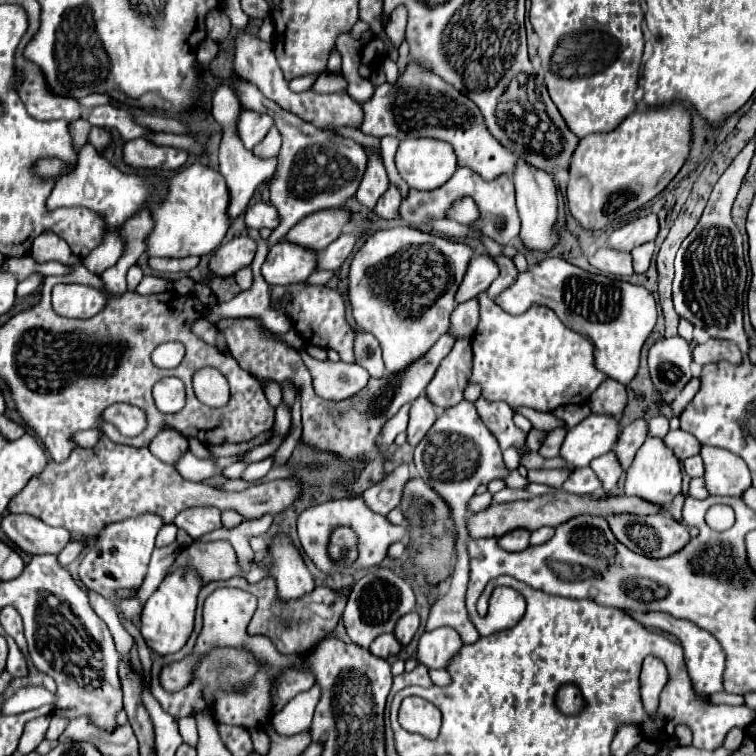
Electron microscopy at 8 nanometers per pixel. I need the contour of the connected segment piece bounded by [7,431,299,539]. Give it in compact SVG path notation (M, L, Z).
M103 431L99 433L101 439L97 447L77 447L77 451L73 451L73 455L65 459L65 463L49 459L45 469L29 479L27 487L23 487L23 491L9 501L7 511L33 515L47 525L65 527L67 531L71 531L73 537L91 539L93 535L97 535L97 531L101 531L101 527L119 519L137 517L145 511L161 515L165 523L173 523L175 515L183 509L201 505L217 507L219 511L233 509L245 519L259 519L263 515L281 513L299 497L299 487L295 479L267 481L239 493L219 491L215 487L209 487L207 483L193 483L183 479L167 463L161 463L157 457L153 457L147 447L137 449L113 443Z

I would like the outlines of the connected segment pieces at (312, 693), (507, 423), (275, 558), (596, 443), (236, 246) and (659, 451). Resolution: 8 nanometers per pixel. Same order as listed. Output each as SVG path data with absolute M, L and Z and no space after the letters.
M317 685L311 687L309 691L295 695L283 707L283 711L271 719L277 733L279 735L295 735L295 733L309 729L315 705L319 703L319 697L321 697L321 687L317 687Z
M479 397L475 401L475 407L477 407L477 413L483 419L485 427L495 435L495 439L503 451L509 447L515 447L515 449L519 449L521 457L529 453L527 445L525 445L527 433L523 433L519 427L515 427L513 409L507 403L487 401L487 399Z
M283 533L275 535L269 543L271 577L277 583L277 597L281 601L301 599L315 589L315 581L291 539Z
M589 415L567 431L561 445L561 457L577 467L587 467L591 459L609 453L619 437L619 421L609 415Z
M247 235L235 237L223 243L211 257L209 257L209 271L213 277L235 277L239 269L249 267L255 255L255 241Z
M647 437L643 447L635 453L635 459L627 471L625 479L625 495L643 497L655 505L667 507L673 497L681 491L681 463L675 453L663 443L661 437Z

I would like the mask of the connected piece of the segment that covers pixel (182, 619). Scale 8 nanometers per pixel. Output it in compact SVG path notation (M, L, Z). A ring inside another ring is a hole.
M179 567L169 577L165 577L159 589L149 597L141 613L141 635L153 653L171 655L171 653L177 653L187 643L193 631L195 605L197 605L199 591L201 591L201 583L193 575L193 571Z

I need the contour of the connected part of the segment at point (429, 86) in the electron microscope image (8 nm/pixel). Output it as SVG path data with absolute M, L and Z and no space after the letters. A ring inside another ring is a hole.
M409 63L405 73L399 77L397 85L383 83L375 89L371 101L363 103L365 119L361 131L375 137L431 137L451 143L457 155L457 167L469 167L483 179L497 179L499 175L513 177L517 167L517 157L509 153L483 123L481 111L475 107L467 95L459 93L455 87L449 87L437 75L423 71L419 65Z

